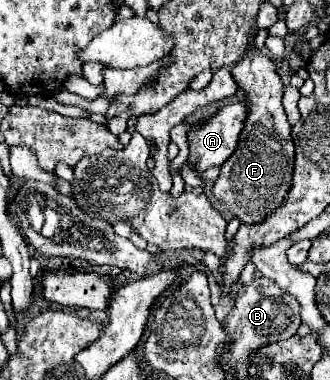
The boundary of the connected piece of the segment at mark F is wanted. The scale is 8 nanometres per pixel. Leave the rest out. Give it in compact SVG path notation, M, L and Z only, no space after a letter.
M259 51L245 53L243 61L233 67L233 79L243 91L247 105L247 117L239 135L237 149L223 163L219 179L213 183L213 199L219 201L231 217L241 223L261 223L277 207L281 207L291 191L291 179L295 169L295 145L291 139L291 125L283 111L283 81L275 63Z

